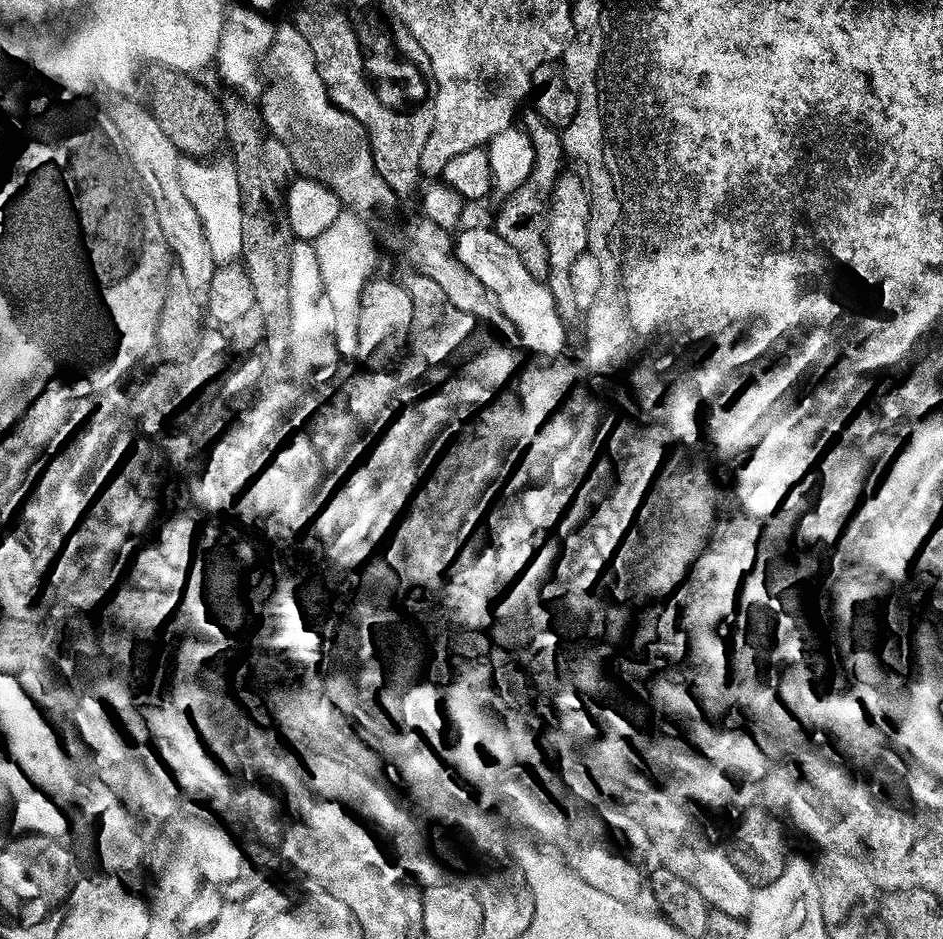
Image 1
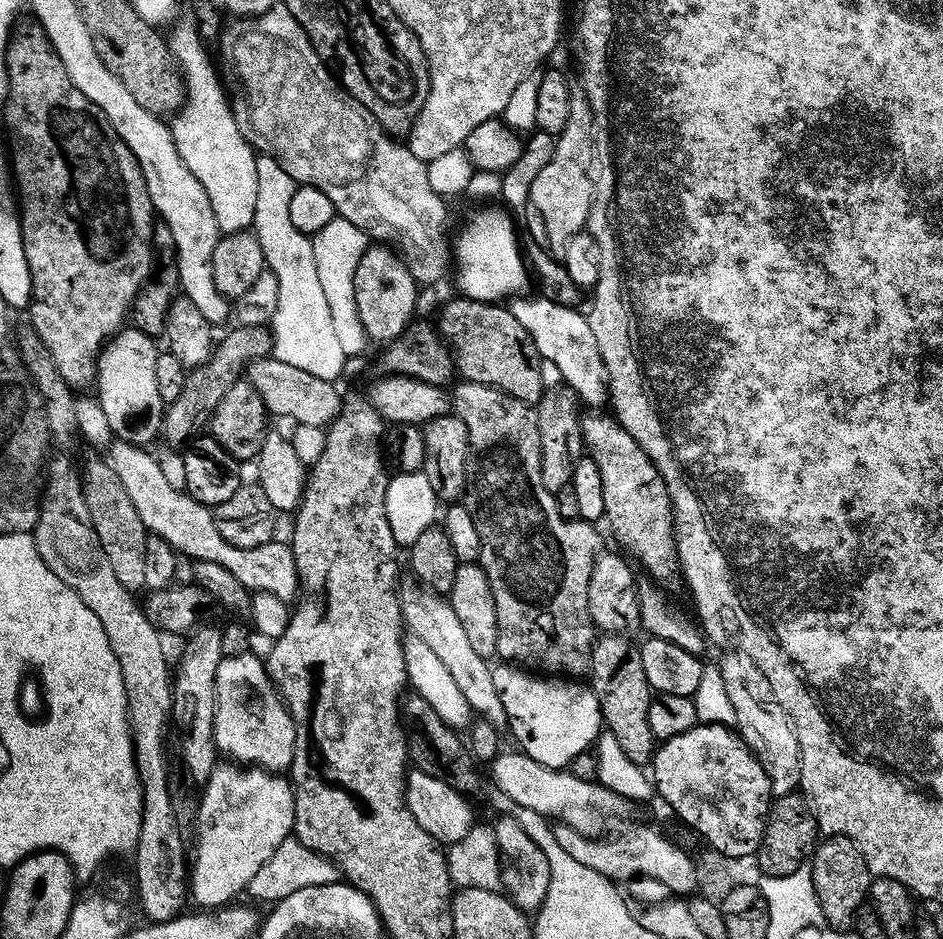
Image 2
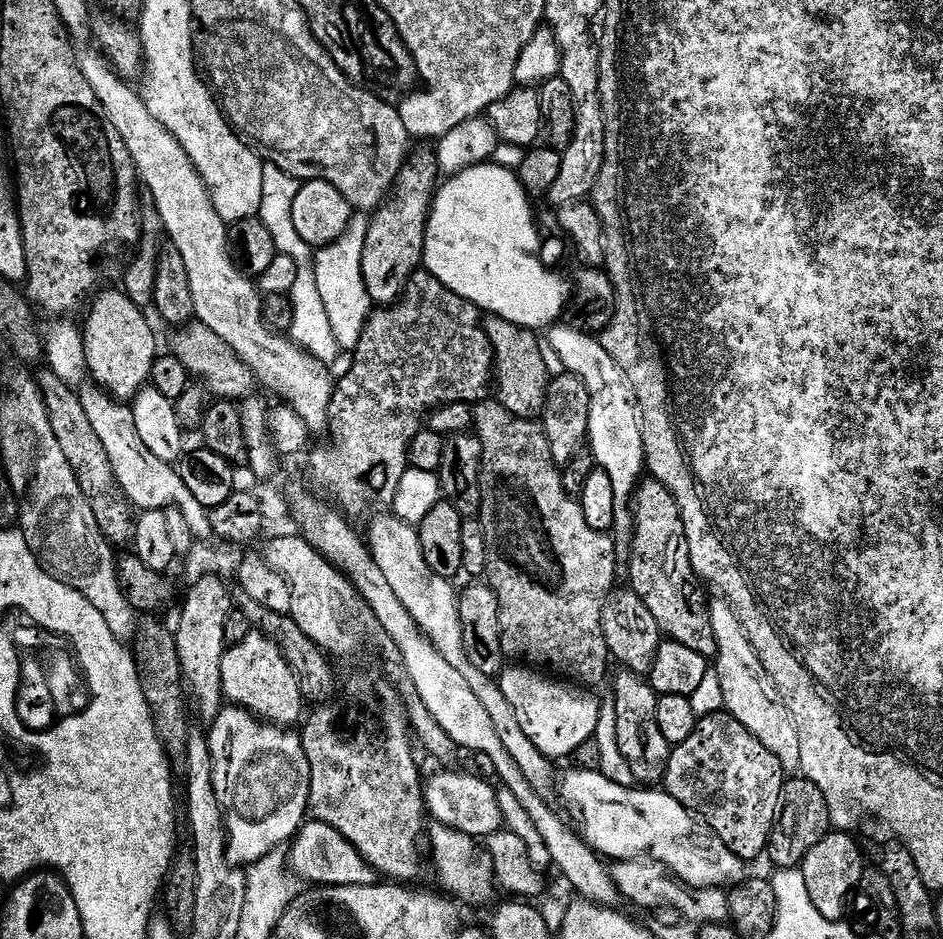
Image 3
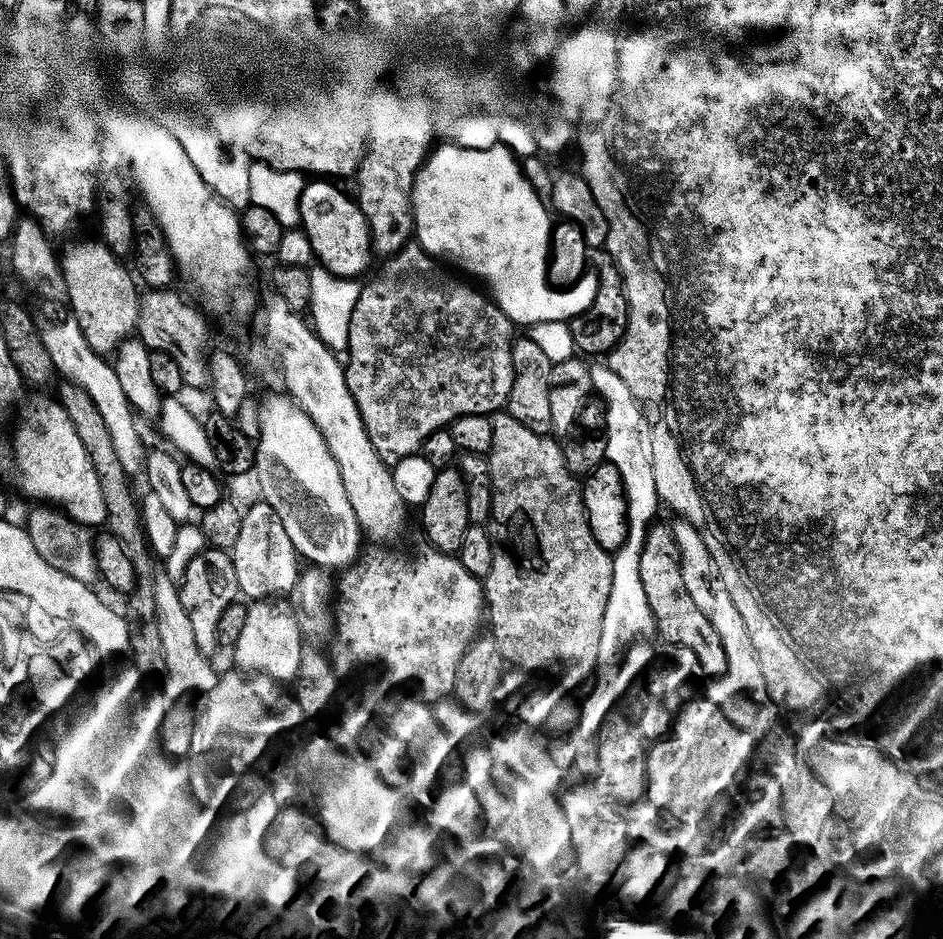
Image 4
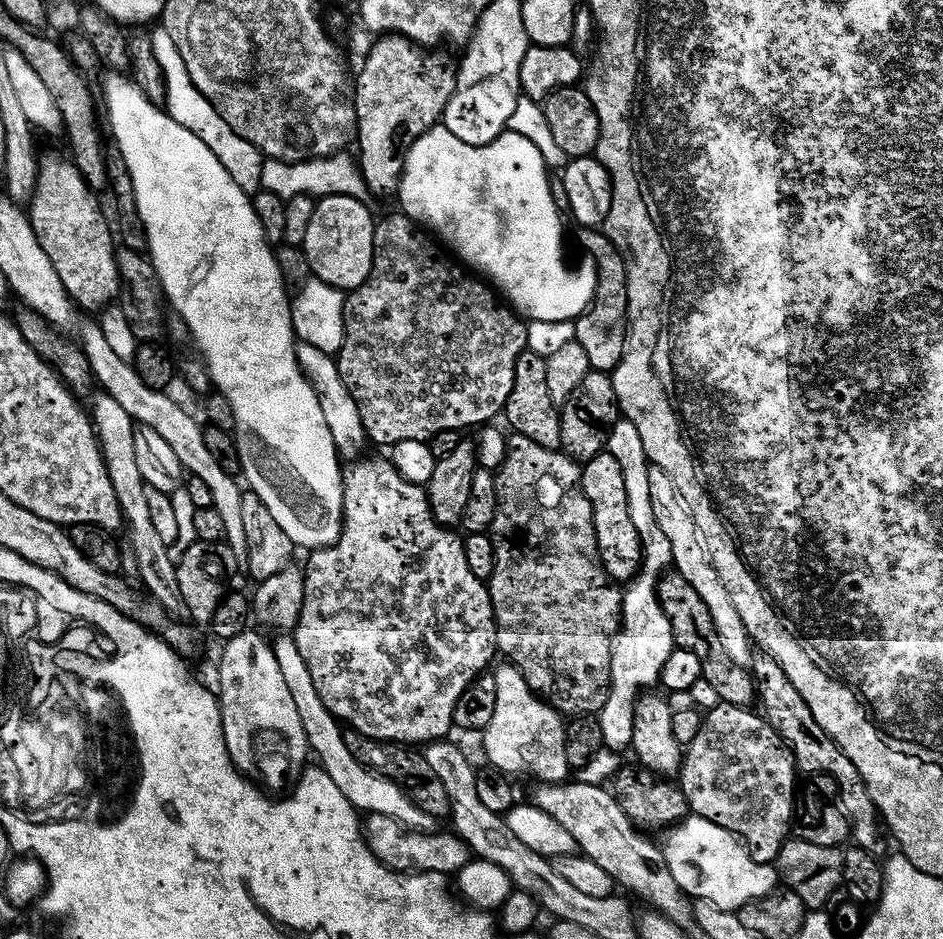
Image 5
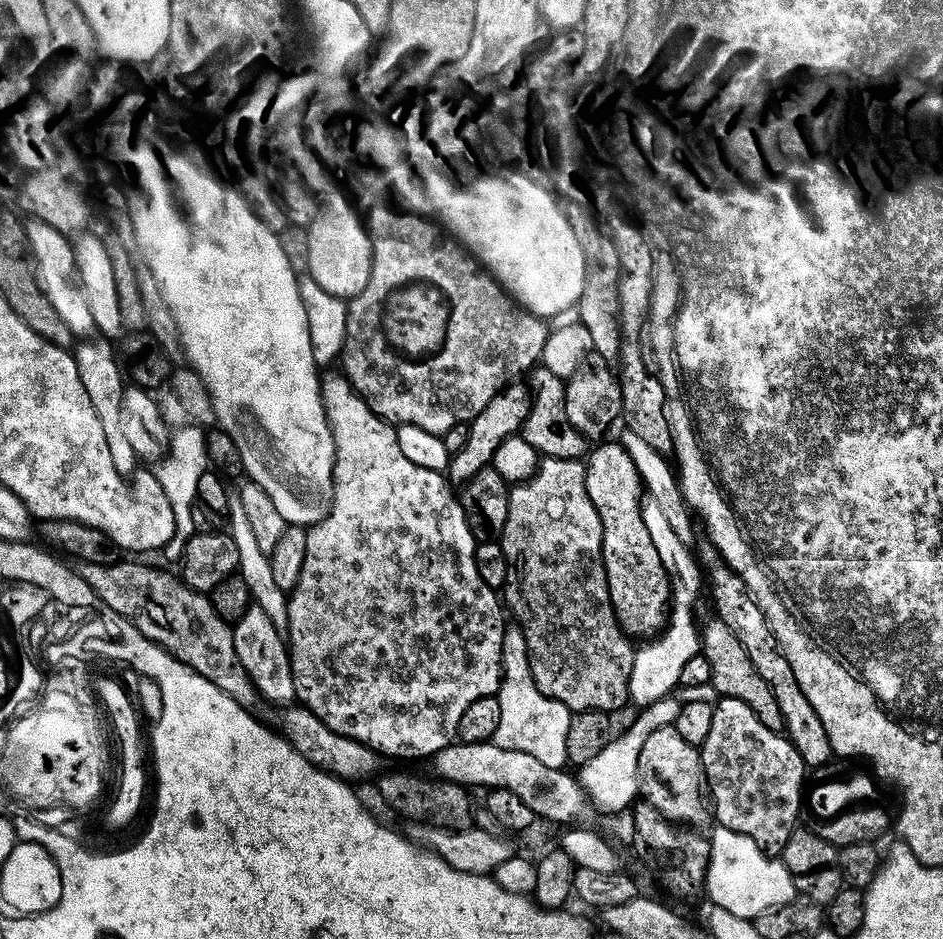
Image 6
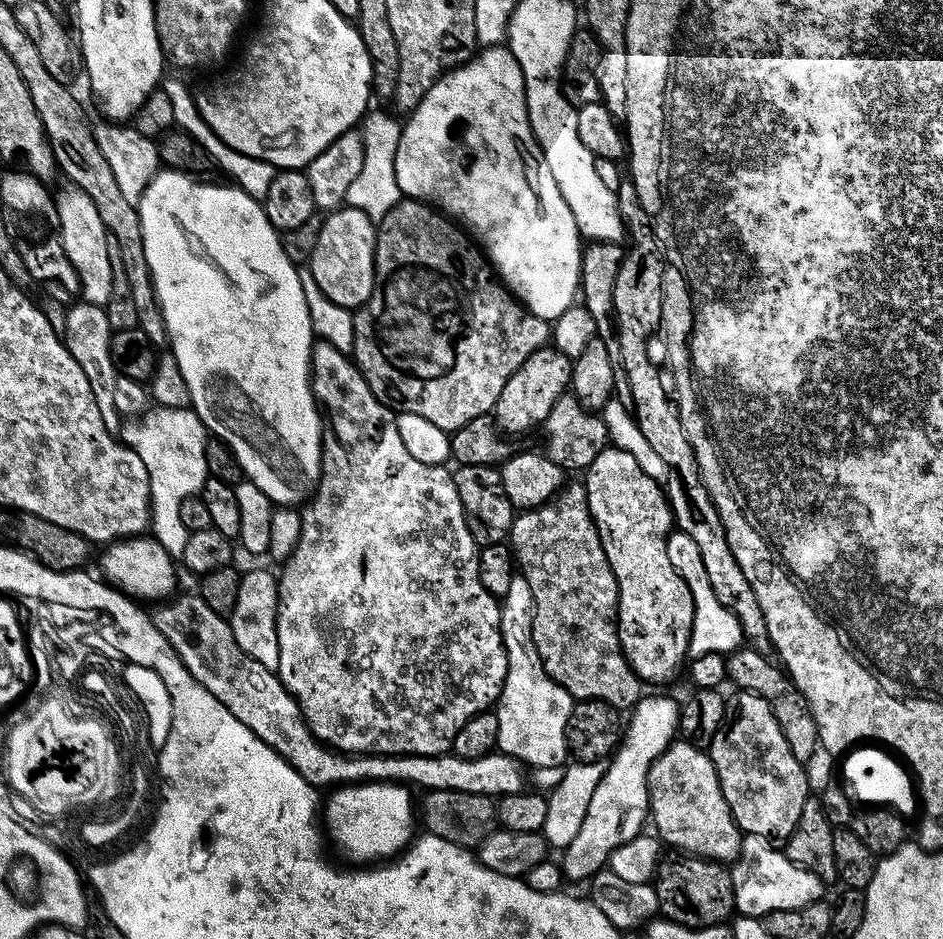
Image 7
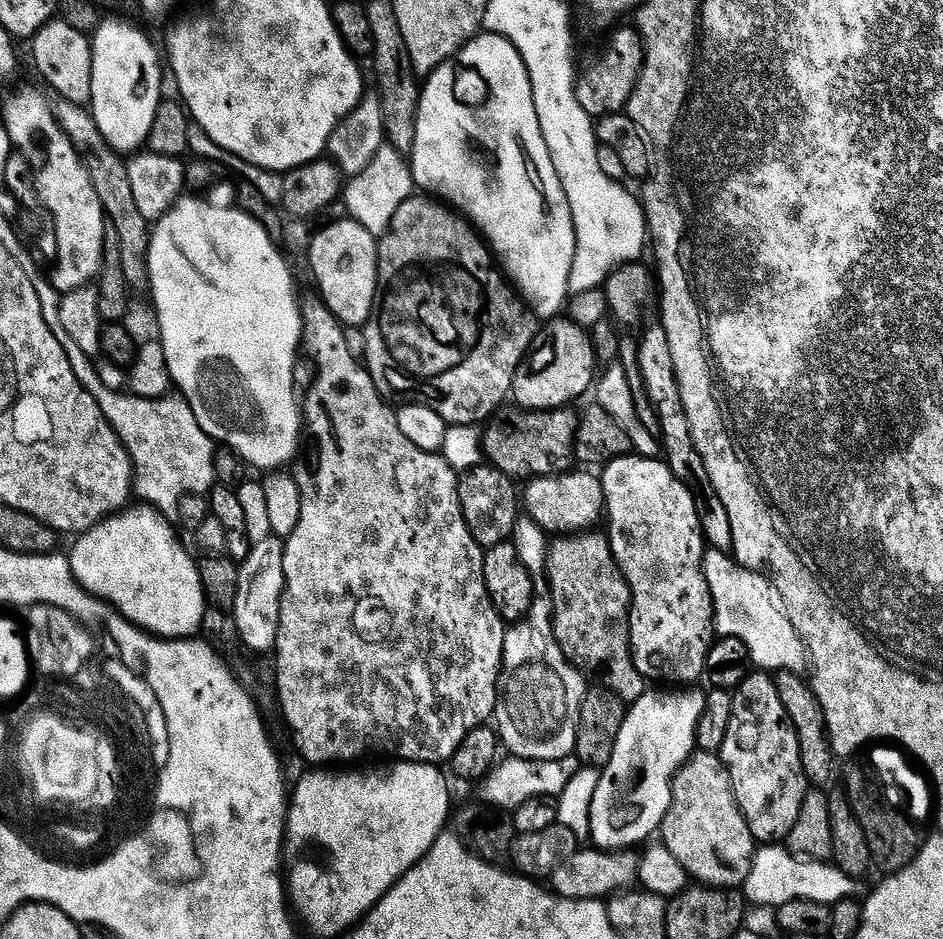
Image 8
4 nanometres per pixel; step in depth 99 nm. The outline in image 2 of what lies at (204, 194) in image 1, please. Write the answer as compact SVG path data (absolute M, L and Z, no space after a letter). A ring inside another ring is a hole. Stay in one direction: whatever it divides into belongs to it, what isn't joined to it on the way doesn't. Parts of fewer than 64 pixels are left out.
M191 23L179 24L171 29L170 47L182 69L185 101L181 112L171 119L172 137L183 164L206 190L221 233L247 229L258 198L257 153L238 130L231 105L226 96L224 100L224 92L216 81L216 68L204 53L205 45L201 41L199 30ZM208 124L216 124L214 141L210 138L212 128Z

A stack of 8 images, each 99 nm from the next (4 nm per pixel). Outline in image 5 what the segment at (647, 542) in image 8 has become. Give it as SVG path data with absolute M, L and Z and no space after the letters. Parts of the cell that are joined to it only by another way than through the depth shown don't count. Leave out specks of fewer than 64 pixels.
M606 450L598 453L582 464L580 485L592 507L596 547L600 550L600 560L604 563L604 569L613 581L631 580L642 563L642 549L640 535L630 518L626 502L626 482L622 482L622 470L618 462Z

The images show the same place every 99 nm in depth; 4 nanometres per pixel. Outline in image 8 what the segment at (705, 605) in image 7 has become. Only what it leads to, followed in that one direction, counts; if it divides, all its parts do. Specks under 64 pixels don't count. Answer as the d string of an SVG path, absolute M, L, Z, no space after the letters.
M711 546L704 549L702 567L708 588L712 592L715 631L720 636L738 638L746 646L748 659L757 669L784 669L803 673L806 668L806 649L794 626L790 626L790 618L784 613L780 595L771 580L759 572L743 568L727 551Z

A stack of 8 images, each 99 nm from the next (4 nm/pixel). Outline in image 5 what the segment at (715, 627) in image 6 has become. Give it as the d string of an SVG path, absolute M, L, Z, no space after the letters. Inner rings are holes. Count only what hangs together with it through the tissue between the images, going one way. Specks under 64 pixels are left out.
M675 570L664 575L658 580L658 595L662 610L672 627L675 647L690 650L690 654L697 654L698 660L702 663L701 679L718 696L716 698L721 703L751 707L756 698L751 673L745 667L736 664L728 654L718 630L715 629L714 619L711 618L706 603L699 597L698 590L690 586L690 582L686 582L686 578L682 578L682 574ZM668 574L669 576L664 576Z

